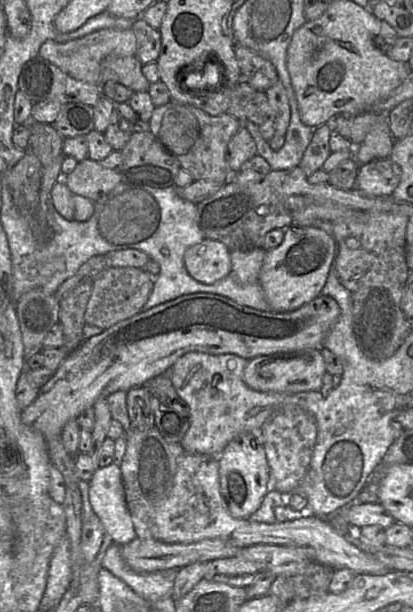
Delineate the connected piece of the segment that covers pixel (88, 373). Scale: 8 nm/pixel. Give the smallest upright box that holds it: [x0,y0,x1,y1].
[21,292,339,442]

